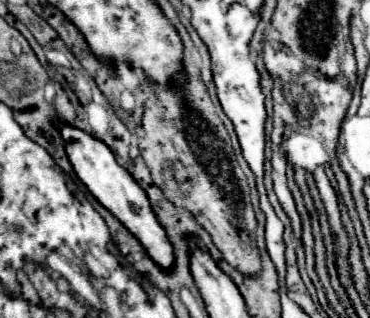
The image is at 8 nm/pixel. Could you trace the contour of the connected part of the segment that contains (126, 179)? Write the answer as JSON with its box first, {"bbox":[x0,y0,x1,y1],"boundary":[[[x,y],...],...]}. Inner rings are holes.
{"bbox":[58,123,174,271],"boundary":[[[66,123],[58,125],[60,129],[60,135],[66,143],[66,153],[68,153],[68,159],[76,171],[76,175],[80,177],[80,181],[90,189],[90,193],[142,243],[142,247],[146,249],[146,253],[150,255],[150,259],[164,271],[172,269],[174,267],[174,249],[172,249],[172,243],[168,241],[166,237],[166,231],[164,227],[158,223],[152,207],[150,207],[150,201],[144,193],[144,189],[132,179],[132,175],[120,167],[114,159],[114,153],[102,143],[98,141],[96,137],[76,129],[76,127],[70,127]]]}

